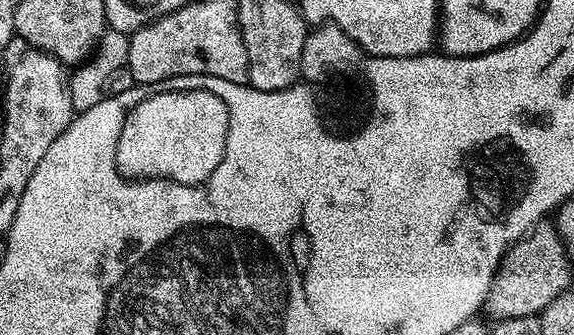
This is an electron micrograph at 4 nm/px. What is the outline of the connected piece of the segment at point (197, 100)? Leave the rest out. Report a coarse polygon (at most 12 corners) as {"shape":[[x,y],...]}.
{"shape":[[208,90],[148,96],[118,157],[182,186],[225,152],[227,107]]}

